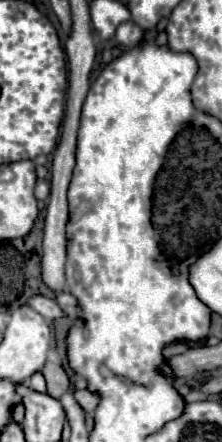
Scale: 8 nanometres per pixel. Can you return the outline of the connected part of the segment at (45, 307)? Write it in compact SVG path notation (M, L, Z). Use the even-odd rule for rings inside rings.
M41 294L31 296L31 298L27 300L27 304L29 304L31 308L35 308L39 314L43 314L45 318L49 318L49 320L55 320L55 318L61 318L61 316L63 316L63 312L61 312L61 308L57 306L57 302L51 300L51 298L47 298L47 296L41 296Z

